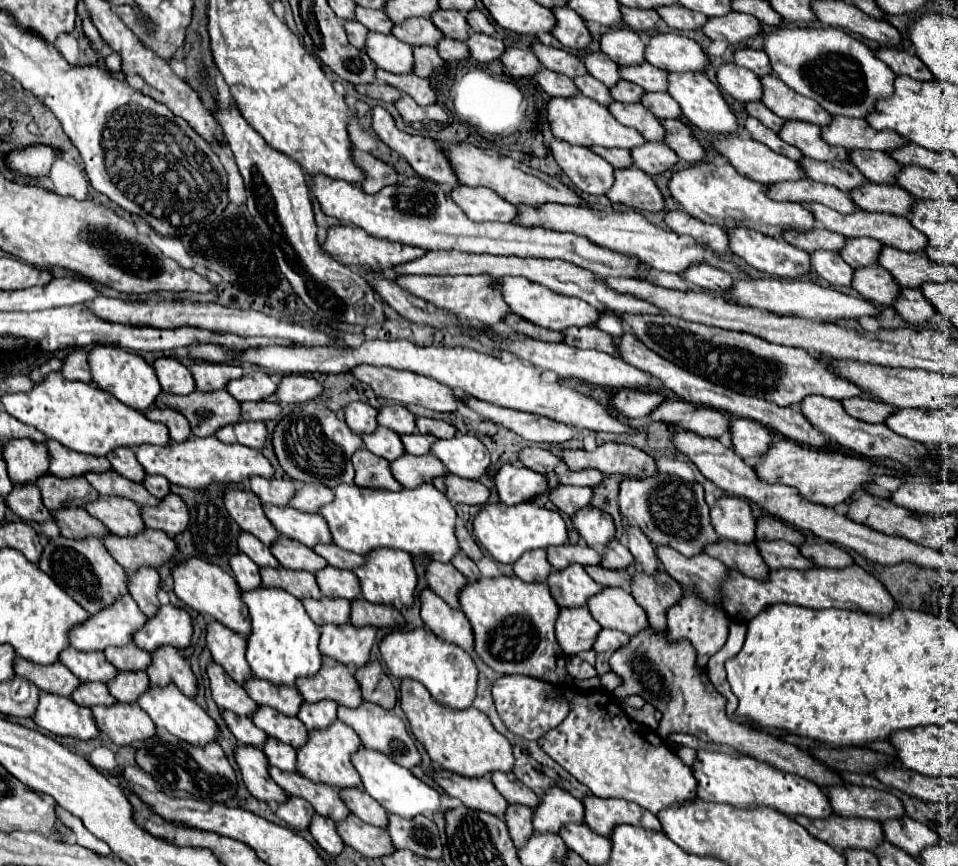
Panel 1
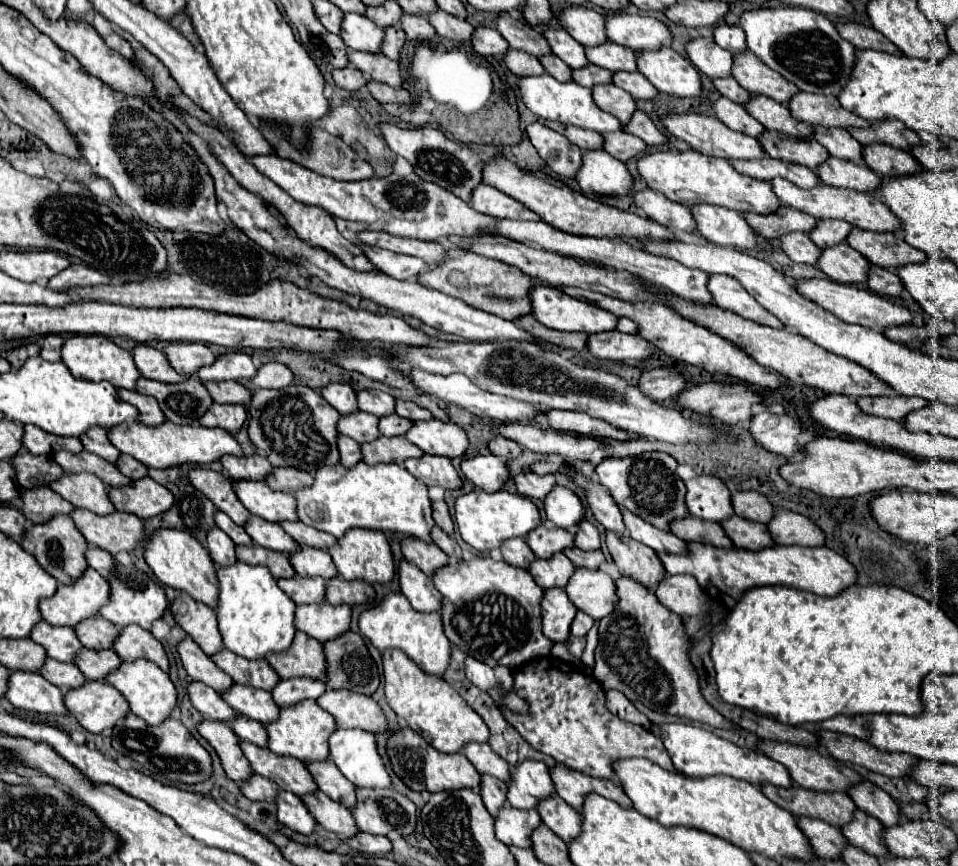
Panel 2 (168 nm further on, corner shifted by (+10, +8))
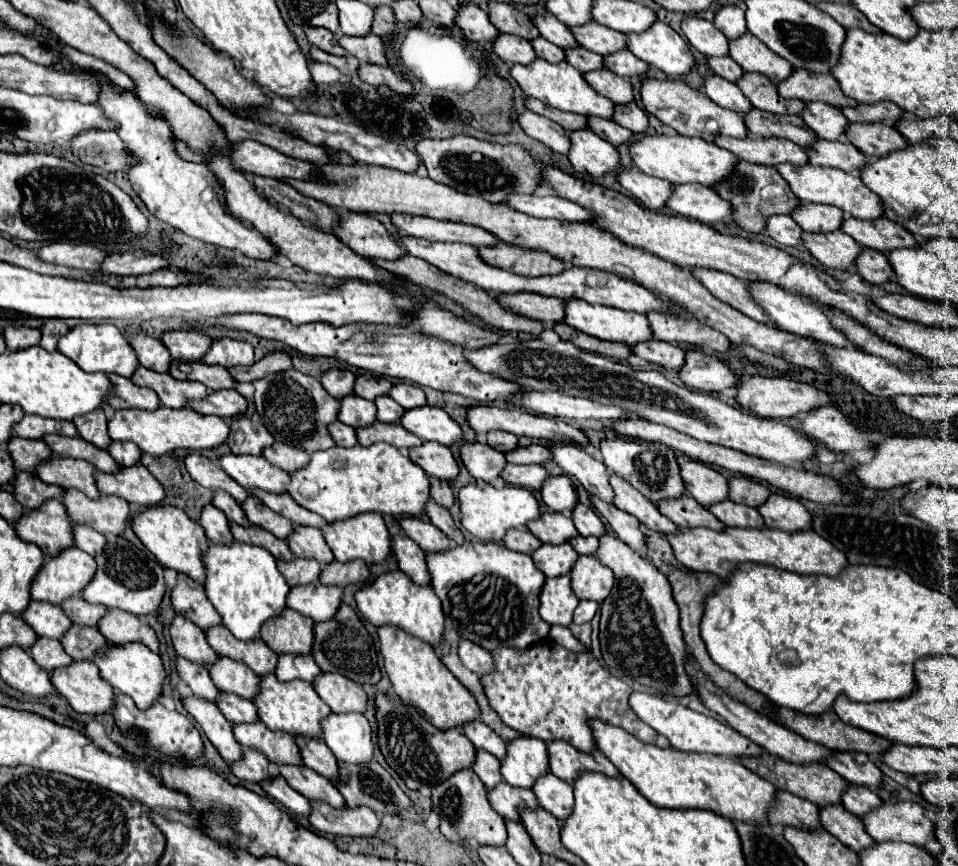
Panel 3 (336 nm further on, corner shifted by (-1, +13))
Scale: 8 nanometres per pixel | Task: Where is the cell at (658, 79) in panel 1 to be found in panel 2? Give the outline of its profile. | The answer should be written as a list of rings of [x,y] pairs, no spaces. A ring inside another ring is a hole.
[[[611,40],[603,42],[601,46],[593,46],[593,48],[585,46],[585,56],[587,56],[587,60],[591,60],[591,64],[607,68],[611,72],[617,72],[617,70],[633,72],[633,70],[637,70],[635,50],[629,50],[625,46],[617,46]]]

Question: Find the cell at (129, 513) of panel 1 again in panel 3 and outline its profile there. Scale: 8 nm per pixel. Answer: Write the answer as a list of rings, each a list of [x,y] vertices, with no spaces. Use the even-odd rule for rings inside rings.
[[[54,457],[50,463],[44,463],[40,465],[40,469],[36,469],[38,479],[42,479],[44,483],[60,485],[64,489],[78,489],[90,499],[100,499],[94,473],[96,469],[88,461],[64,457]]]

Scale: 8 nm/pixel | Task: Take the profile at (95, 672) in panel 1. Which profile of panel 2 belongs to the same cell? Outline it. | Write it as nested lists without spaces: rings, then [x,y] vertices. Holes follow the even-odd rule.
[[[45,620],[39,622],[37,628],[33,628],[33,634],[29,634],[29,638],[41,644],[49,658],[55,658],[59,662],[73,662],[75,654],[83,648],[73,628],[49,626],[49,622]]]

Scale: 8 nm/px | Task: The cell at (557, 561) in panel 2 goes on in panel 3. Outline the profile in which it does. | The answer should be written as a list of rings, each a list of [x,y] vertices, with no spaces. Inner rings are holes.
[[[570,543],[542,545],[540,549],[536,549],[536,553],[532,553],[532,561],[546,577],[560,577],[572,571],[578,561],[578,553]]]

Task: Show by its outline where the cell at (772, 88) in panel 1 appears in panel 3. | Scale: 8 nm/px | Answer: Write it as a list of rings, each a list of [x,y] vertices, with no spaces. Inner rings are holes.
[[[746,33],[746,37],[738,37],[730,41],[730,57],[748,73],[760,73],[768,77],[774,85],[786,81],[792,75],[792,65],[788,61],[780,59],[780,55],[768,51],[760,39],[756,39],[752,33]]]

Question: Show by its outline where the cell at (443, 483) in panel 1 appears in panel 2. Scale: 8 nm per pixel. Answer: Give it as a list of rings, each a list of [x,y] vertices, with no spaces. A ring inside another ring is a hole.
[[[423,454],[423,458],[417,458],[417,460],[409,458],[405,462],[405,468],[427,486],[441,486],[449,490],[461,486],[461,478],[457,470],[453,468],[451,460],[445,456]]]

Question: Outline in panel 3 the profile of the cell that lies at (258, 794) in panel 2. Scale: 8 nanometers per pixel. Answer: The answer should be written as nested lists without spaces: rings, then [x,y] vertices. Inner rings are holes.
[[[244,749],[242,761],[232,765],[232,773],[240,781],[252,781],[252,783],[262,783],[270,779],[270,761],[262,753],[254,753],[254,749]]]

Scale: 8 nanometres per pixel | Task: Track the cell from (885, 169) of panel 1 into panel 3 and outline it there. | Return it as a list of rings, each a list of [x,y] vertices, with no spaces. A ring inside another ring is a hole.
[[[808,103],[802,113],[802,119],[820,139],[826,141],[844,139],[848,127],[848,119],[840,109],[830,105],[820,105],[820,103]]]

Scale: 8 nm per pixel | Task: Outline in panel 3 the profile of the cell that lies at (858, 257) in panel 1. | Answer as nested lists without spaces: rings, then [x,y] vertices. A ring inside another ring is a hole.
[[[806,203],[800,209],[796,209],[792,219],[798,221],[798,225],[804,231],[810,231],[810,233],[832,233],[832,231],[842,229],[844,213],[842,213],[842,209],[834,209],[834,205],[812,205],[812,203]]]

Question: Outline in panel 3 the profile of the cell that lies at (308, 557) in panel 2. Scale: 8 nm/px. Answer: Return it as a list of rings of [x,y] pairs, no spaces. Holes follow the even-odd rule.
[[[294,527],[294,533],[288,539],[290,551],[302,559],[314,559],[320,565],[328,565],[334,561],[334,553],[322,537],[320,529],[312,527]]]

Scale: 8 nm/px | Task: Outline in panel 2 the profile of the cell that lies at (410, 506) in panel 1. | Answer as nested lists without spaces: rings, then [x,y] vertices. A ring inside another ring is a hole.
[[[359,462],[357,466],[345,468],[321,466],[315,472],[311,486],[295,492],[297,498],[297,518],[307,526],[329,532],[341,538],[349,528],[371,528],[381,532],[401,532],[425,542],[431,542],[431,528],[435,526],[431,516],[431,500],[427,496],[427,486],[417,482],[399,464],[375,464],[369,466]]]

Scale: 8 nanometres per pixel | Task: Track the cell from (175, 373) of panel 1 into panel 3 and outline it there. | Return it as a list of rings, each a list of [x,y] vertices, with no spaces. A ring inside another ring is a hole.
[[[134,335],[132,337],[132,347],[138,355],[140,365],[144,365],[146,369],[158,371],[158,373],[168,373],[170,371],[170,351],[166,349],[166,345],[154,337],[148,335]]]

